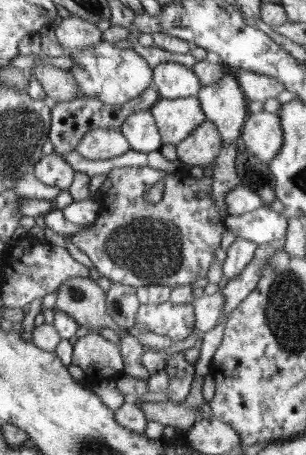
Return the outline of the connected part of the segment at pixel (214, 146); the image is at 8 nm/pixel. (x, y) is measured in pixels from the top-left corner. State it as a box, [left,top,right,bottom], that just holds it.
[176,119,221,168]

